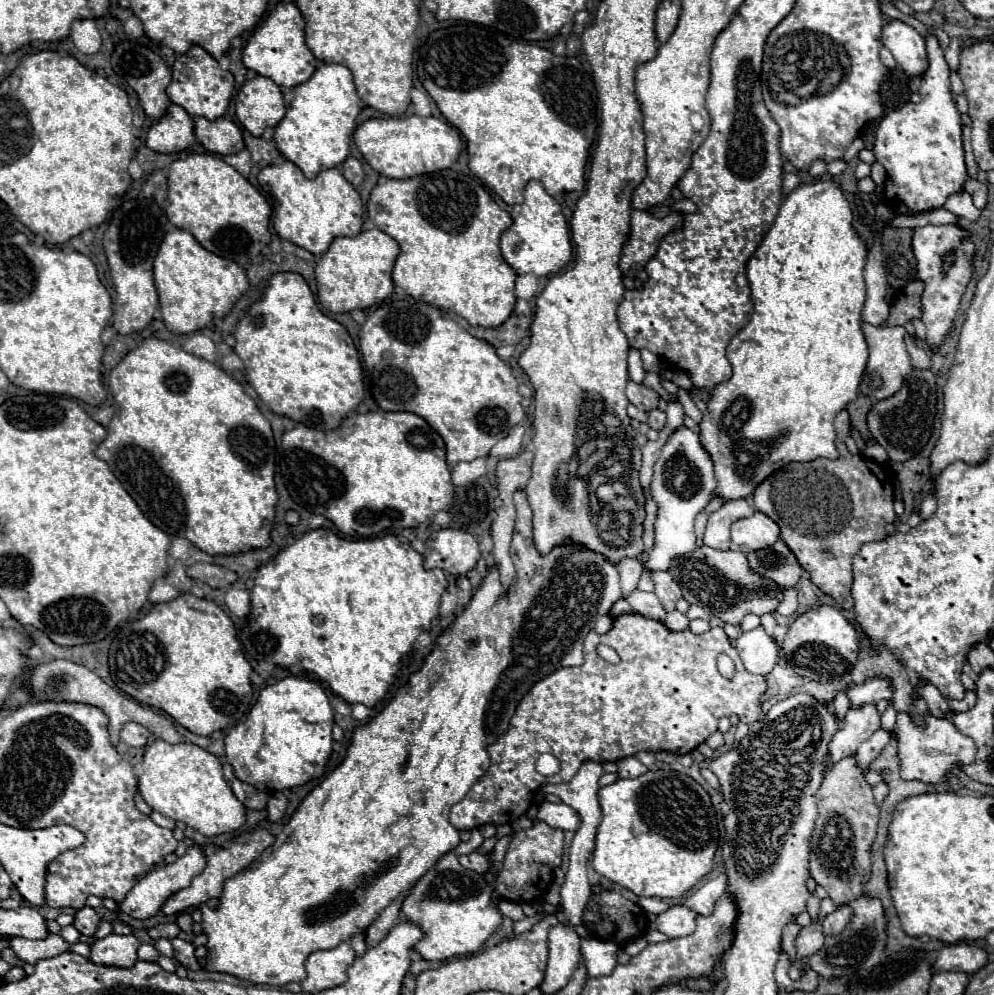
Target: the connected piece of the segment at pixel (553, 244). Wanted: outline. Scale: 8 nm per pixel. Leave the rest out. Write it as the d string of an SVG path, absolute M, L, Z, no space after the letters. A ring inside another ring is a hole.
M532 180L524 188L524 204L520 214L514 218L514 224L502 234L500 250L504 260L514 268L516 274L536 274L550 276L560 272L572 258L570 246L570 228L562 216L560 204L546 194L540 182Z

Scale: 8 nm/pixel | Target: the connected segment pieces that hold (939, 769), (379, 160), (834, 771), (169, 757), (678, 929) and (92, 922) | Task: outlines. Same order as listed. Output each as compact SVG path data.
M896 712L896 726L892 730L894 740L898 740L900 758L900 778L902 780L922 780L926 784L944 784L954 768L962 768L974 762L978 748L972 738L966 738L950 718L934 718L926 712L922 724L914 724L912 716L906 712Z
M428 116L406 118L372 118L360 124L354 132L354 142L364 160L382 176L388 178L412 178L418 174L430 174L450 168L462 150L460 132L446 120Z
M850 754L850 758L842 758L828 770L818 790L818 818L810 840L810 874L826 888L836 906L856 900L870 878L870 846L876 836L880 808L864 774L864 770L858 770L856 756Z
M154 740L144 750L140 794L152 810L184 822L206 838L238 830L246 820L246 808L224 780L220 760L208 750L188 742L168 744L164 740Z
M672 904L666 912L656 916L656 926L668 938L680 938L694 932L696 926L696 912L684 904Z
M84 906L82 910L78 910L78 912L74 914L72 926L74 926L80 934L84 934L84 936L92 936L92 934L96 932L98 922L100 922L100 918L98 918L96 910L90 908L90 906Z

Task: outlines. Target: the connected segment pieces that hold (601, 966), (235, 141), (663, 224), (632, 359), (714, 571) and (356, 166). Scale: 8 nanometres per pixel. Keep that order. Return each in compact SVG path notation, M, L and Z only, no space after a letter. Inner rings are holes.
M582 940L582 962L586 966L588 978L602 978L606 974L612 974L616 966L616 954L618 946L612 942L602 942L602 940Z
M196 118L194 132L200 144L208 152L214 152L218 156L238 154L244 148L242 130L232 120L226 120L226 118L218 118L218 120Z
M632 210L630 226L630 238L620 258L620 270L626 276L634 276L642 270L656 254L658 242L670 234L670 230L678 230L678 226L682 226L682 212L670 212L664 218L654 218L648 212Z
M630 348L628 353L628 374L632 380L638 383L641 383L646 375L642 360L640 360L640 350L636 350L636 348Z
M700 546L682 558L674 558L670 564L670 574L684 592L690 592L690 598L686 598L690 604L702 606L730 624L740 624L748 612L754 612L758 616L774 612L782 600L782 588L772 580L766 580L760 574L752 572L748 568L746 556L734 550L714 550Z
M350 156L350 158L340 166L340 170L342 170L342 176L344 176L352 186L360 186L360 184L362 184L364 172L362 172L362 164L360 164L356 158Z

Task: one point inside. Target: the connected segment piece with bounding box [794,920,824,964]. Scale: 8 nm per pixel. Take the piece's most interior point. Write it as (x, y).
(810, 939)

